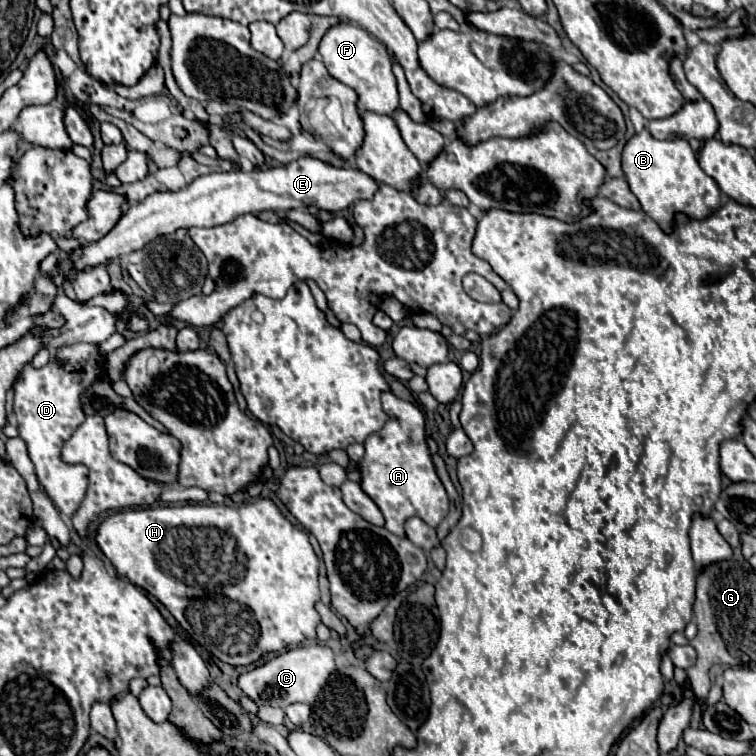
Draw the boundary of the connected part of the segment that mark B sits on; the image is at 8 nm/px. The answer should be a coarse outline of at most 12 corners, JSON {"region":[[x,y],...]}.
{"region":[[643,128],[621,166],[641,208],[665,232],[673,216],[721,204],[685,138]]}

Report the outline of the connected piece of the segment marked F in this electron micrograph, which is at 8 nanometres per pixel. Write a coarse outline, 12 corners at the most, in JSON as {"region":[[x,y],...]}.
{"region":[[347,20],[319,56],[359,94],[359,112],[399,108],[387,48]]}

